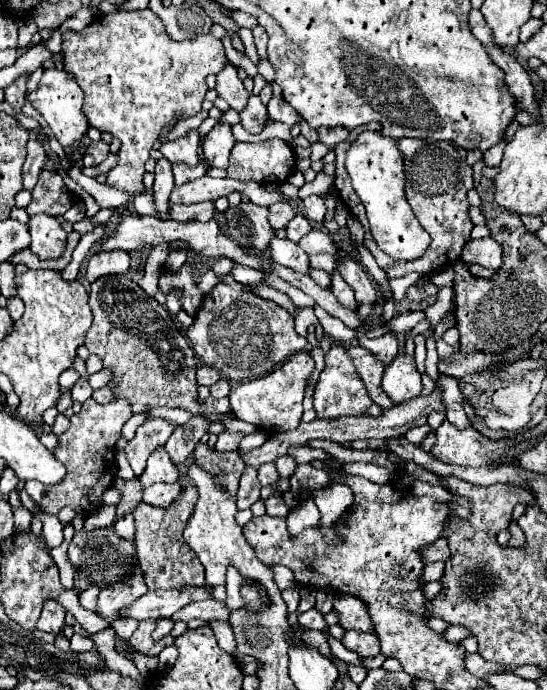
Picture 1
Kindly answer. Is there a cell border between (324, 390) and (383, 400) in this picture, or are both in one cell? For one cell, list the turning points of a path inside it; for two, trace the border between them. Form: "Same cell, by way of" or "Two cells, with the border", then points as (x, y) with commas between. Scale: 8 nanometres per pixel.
Two cells, with the border (347, 347), (349, 357), (353, 360), (357, 373), (361, 376), (362, 382), (369, 392), (369, 397), (374, 402)

